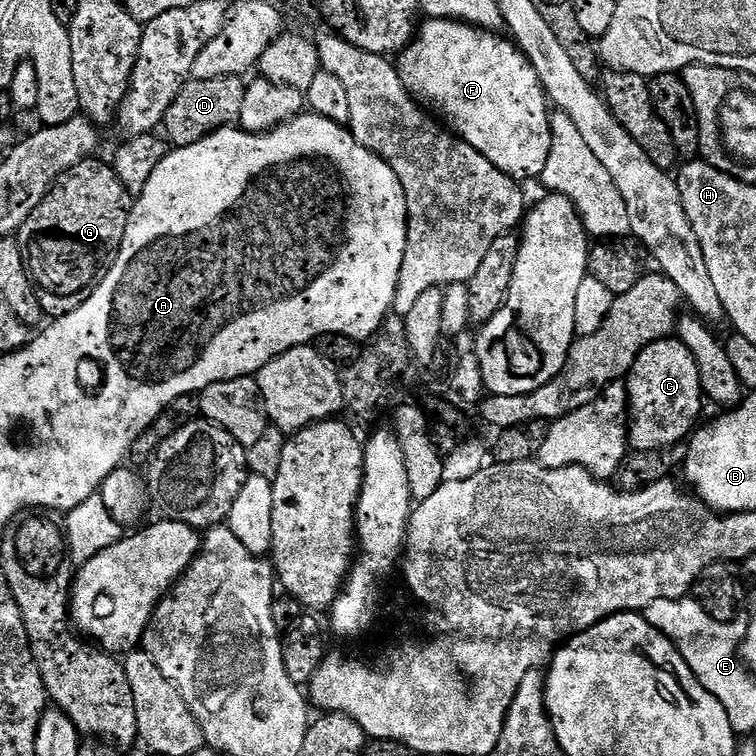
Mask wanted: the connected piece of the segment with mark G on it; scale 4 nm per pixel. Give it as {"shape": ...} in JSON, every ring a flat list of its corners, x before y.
{"shape":[[89,158,78,162,73,168,66,170,66,174,59,176,46,198,42,198,30,218,26,218,18,233,20,249,34,282,38,302,42,302,42,310,52,318,78,310,78,306,82,306,82,302,86,302,90,294,94,294,94,290,102,286,102,278,110,274,110,266,114,266,126,238,126,226,130,222,134,198,119,180,113,165,108,162,103,164,96,159]]}

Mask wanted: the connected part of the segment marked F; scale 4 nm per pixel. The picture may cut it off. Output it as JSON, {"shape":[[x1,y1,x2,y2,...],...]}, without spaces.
{"shape":[[425,19,417,36,399,53,398,71,406,90,417,104,439,117,455,135,474,146,478,154,490,158,498,170,517,182,525,182,544,174,552,145,550,101,534,66,524,57,524,51,507,35,500,35,504,34,465,24,463,20]]}

